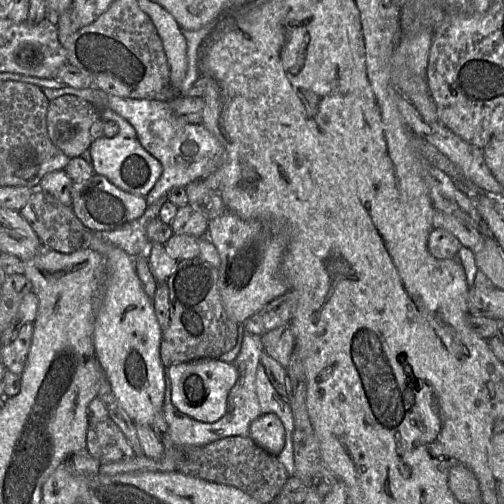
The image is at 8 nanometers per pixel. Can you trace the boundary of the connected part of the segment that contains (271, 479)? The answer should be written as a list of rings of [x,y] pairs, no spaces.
[[[230,436],[203,446],[183,445],[171,450],[175,470],[185,475],[235,487],[262,503],[272,503],[290,477],[277,456],[258,446],[249,436]]]

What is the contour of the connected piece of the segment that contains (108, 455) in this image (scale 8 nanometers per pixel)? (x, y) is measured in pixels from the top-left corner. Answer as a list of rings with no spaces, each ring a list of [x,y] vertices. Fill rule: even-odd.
[[[109,417],[89,425],[86,450],[101,464],[118,462],[135,456],[125,435]]]

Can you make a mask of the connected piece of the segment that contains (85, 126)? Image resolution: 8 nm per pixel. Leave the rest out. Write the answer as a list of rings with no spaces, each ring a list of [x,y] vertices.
[[[65,94],[49,101],[46,124],[52,143],[69,158],[79,157],[91,144],[90,128],[100,118],[89,101]]]

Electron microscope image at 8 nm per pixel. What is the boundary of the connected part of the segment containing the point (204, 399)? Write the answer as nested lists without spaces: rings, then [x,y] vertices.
[[[216,358],[200,359],[167,367],[173,405],[187,416],[205,423],[219,420],[227,410],[229,391],[238,378],[233,362]]]

